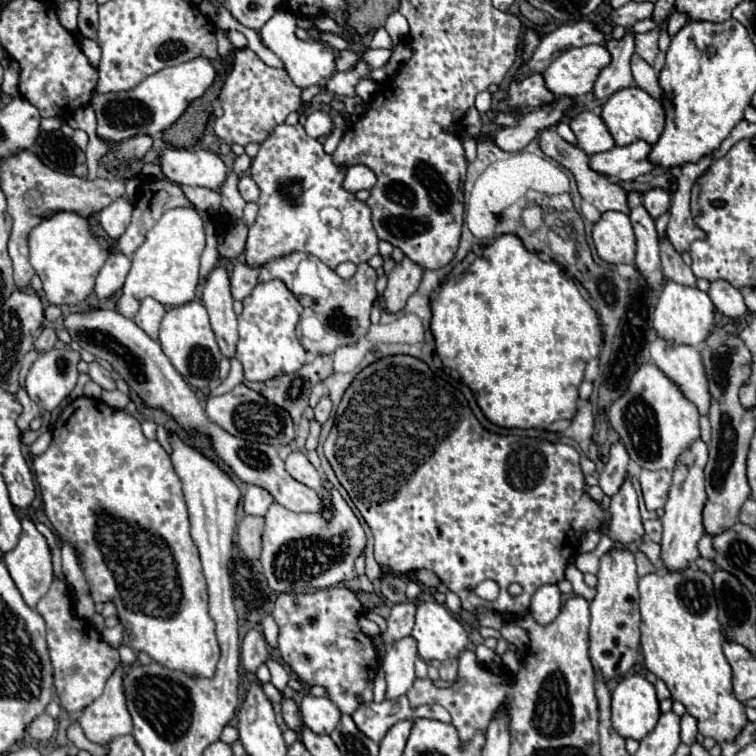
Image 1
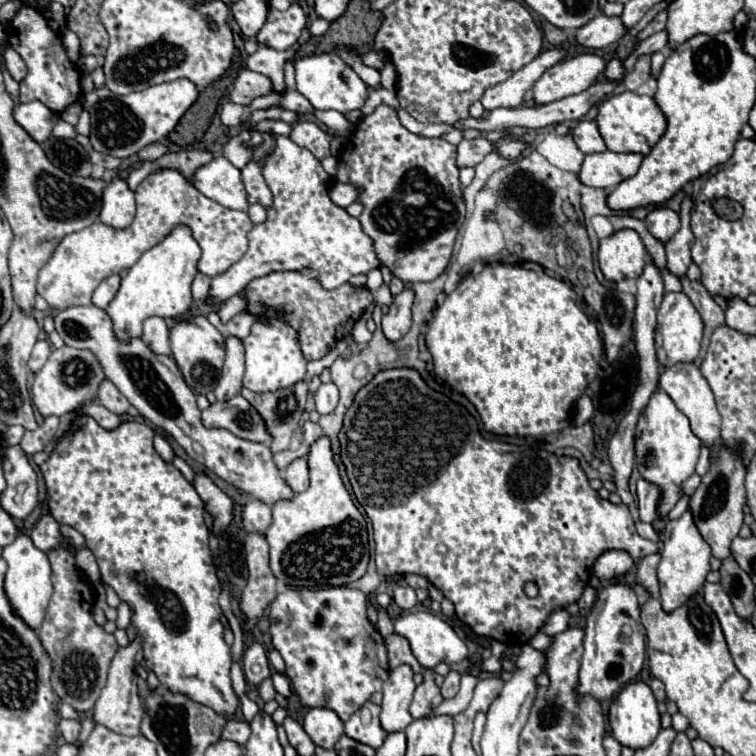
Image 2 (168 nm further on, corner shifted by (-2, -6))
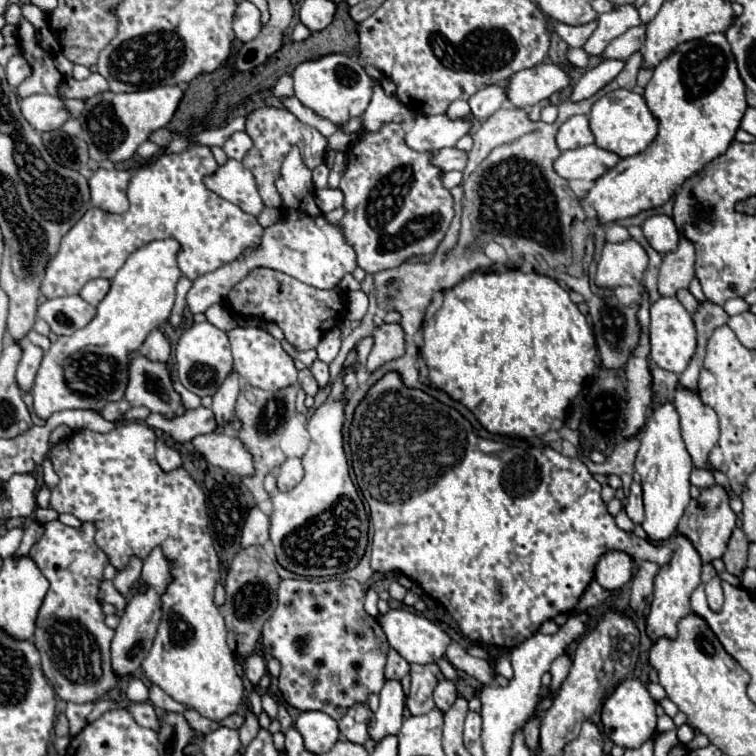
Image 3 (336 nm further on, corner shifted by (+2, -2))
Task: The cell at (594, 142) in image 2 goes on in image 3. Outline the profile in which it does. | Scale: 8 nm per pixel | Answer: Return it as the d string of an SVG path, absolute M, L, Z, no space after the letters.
M575 115L575 117L567 119L557 133L557 145L561 151L579 149L579 147L591 145L593 141L595 141L595 137L589 129L589 121L585 115Z

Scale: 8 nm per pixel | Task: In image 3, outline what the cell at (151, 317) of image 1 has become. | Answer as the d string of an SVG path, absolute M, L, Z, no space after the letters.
M153 329L147 335L147 339L143 341L139 353L145 355L147 359L151 359L151 361L169 361L171 345L169 345L169 341L167 341L167 337L163 335L161 329Z

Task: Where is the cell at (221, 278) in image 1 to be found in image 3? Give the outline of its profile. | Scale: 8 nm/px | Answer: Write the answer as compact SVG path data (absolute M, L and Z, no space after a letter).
M231 371L227 375L227 379L223 381L223 385L217 389L217 393L213 395L213 407L211 409L213 409L215 419L219 423L219 431L217 433L223 433L223 427L233 417L237 393L239 393L239 375L235 371Z

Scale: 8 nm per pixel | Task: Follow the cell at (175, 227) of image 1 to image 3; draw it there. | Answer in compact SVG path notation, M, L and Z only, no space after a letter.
M175 239L151 241L137 249L117 271L111 289L97 305L95 319L71 337L59 337L43 355L33 383L33 407L41 419L63 409L95 409L123 399L127 385L127 355L137 351L147 333L171 315L175 303L175 285L181 277L177 253L181 245Z

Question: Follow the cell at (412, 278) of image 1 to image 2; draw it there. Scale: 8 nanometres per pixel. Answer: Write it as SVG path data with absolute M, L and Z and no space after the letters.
M405 289L403 293L399 293L387 315L383 315L381 327L383 327L383 335L387 337L389 343L399 341L411 327L411 303L413 303L413 291Z

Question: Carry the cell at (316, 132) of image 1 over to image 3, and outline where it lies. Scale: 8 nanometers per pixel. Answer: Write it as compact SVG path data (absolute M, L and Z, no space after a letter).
M265 107L265 109L257 109L247 117L247 129L245 129L251 139L253 139L253 149L245 155L243 165L253 173L255 181L257 181L257 189L259 195L263 199L265 207L279 207L281 199L279 193L275 191L275 175L279 175L279 163L283 161L283 157L291 151L293 145L297 145L301 149L303 161L315 169L317 165L321 165L325 161L325 151L327 151L327 137L323 137L315 127L309 127L305 123L301 123L295 115L291 115L287 109L273 109L273 107Z

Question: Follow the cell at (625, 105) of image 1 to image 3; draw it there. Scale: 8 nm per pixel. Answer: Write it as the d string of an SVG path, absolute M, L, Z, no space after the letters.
M615 89L593 103L589 113L589 125L595 135L595 145L607 151L617 153L619 157L631 157L647 149L647 145L655 139L659 121L649 111L643 95L629 89Z

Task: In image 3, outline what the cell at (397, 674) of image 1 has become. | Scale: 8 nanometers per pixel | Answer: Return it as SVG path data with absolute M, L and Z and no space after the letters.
M387 679L381 693L379 709L373 713L369 721L369 735L373 741L383 739L385 735L397 735L403 723L403 709L405 709L405 693L399 681Z

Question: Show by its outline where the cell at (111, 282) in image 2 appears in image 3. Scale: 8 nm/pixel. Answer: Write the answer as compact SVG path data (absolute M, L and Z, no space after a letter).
M93 279L93 281L89 281L83 289L81 289L81 297L87 301L87 303L91 303L91 305L99 305L99 301L107 295L107 291L109 291L109 281L107 279Z

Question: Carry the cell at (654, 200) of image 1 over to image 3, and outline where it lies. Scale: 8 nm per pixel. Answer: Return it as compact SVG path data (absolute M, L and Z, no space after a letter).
M651 215L649 219L645 219L645 223L641 227L643 227L645 239L649 241L649 245L655 251L659 251L659 253L675 251L675 247L679 243L679 231L677 231L671 217Z

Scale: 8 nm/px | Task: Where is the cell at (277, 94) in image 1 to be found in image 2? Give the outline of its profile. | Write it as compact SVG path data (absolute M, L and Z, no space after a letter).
M243 69L237 77L237 81L233 83L233 91L231 91L229 97L231 97L233 103L247 105L255 97L267 95L271 91L273 91L273 85L271 85L269 77L265 77L261 73L255 73L255 71L249 71L249 69Z

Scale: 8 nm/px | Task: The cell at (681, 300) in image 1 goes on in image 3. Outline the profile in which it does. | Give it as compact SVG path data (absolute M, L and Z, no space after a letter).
M659 297L651 305L651 325L649 325L649 339L651 339L651 359L667 371L683 373L687 363L695 353L695 325L689 311L681 305L677 297Z

